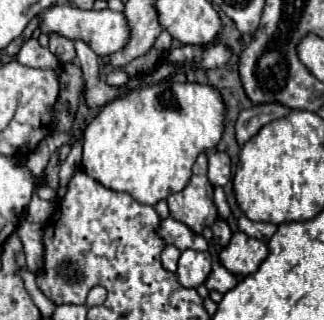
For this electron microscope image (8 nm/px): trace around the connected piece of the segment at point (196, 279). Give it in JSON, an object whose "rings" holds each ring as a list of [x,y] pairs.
{"rings":[[[194,249],[182,251],[176,271],[180,285],[188,289],[202,285],[210,273],[210,267],[212,267],[212,257],[208,251],[194,251]]]}

